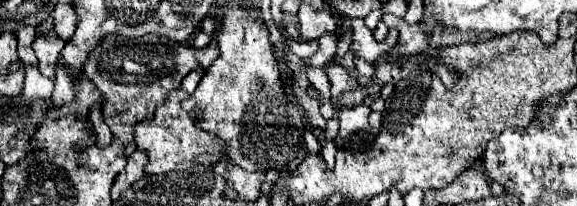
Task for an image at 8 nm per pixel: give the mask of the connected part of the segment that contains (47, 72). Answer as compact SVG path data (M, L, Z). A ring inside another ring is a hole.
M53 16L39 26L39 32L47 32L47 34L39 34L39 38L33 42L33 50L37 54L39 60L39 70L43 76L55 80L55 64L57 64L57 56L63 50L65 42L61 42L53 29Z

